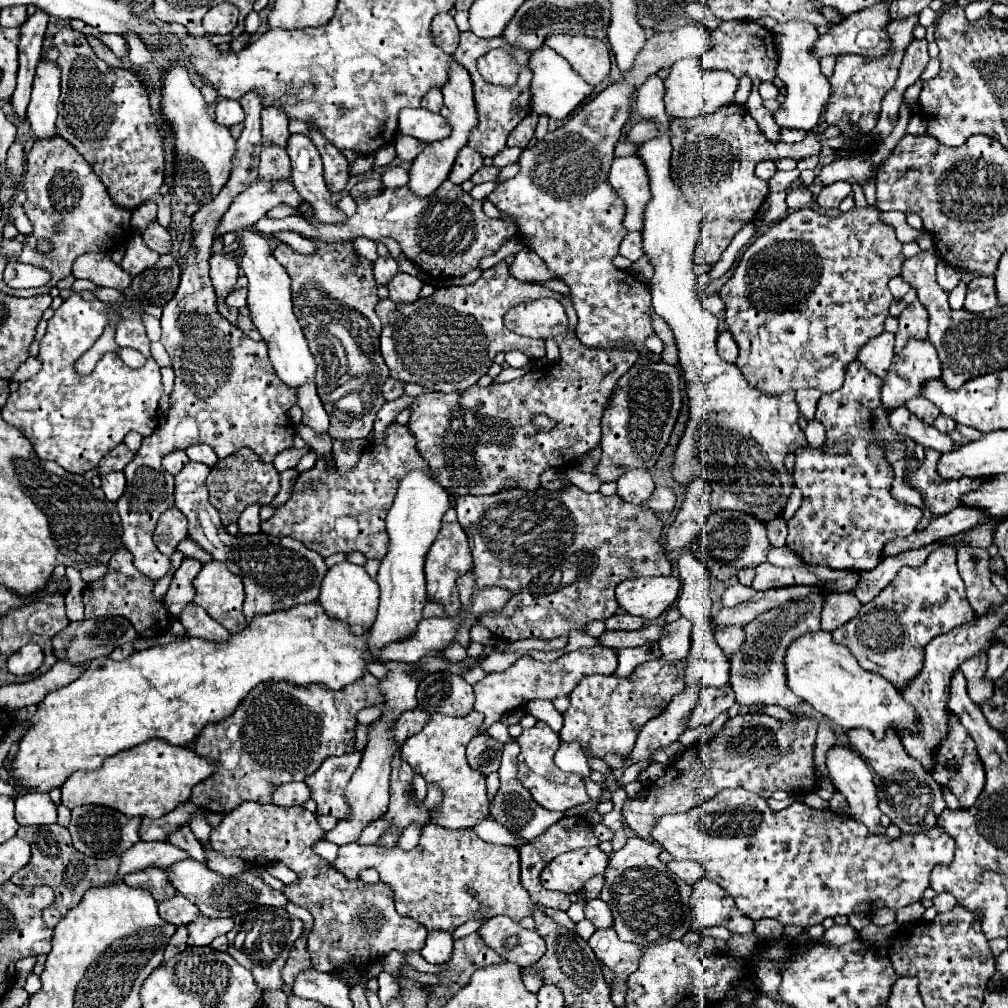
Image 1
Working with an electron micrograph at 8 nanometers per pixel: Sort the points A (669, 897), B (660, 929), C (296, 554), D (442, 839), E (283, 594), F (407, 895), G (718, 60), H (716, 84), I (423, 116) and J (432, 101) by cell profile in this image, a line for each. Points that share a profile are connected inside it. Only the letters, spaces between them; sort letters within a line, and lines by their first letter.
A B
C E
D F
G
H
I
J

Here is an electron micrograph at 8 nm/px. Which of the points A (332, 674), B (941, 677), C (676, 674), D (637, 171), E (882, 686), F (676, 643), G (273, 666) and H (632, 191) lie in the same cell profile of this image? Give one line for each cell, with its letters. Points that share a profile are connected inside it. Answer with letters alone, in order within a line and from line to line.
A G
B
C
D H
E
F

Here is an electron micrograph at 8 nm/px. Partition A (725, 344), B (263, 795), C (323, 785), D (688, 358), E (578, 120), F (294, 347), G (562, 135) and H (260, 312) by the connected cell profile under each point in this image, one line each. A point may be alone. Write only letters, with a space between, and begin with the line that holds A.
A
B
C
D
E G
F H

